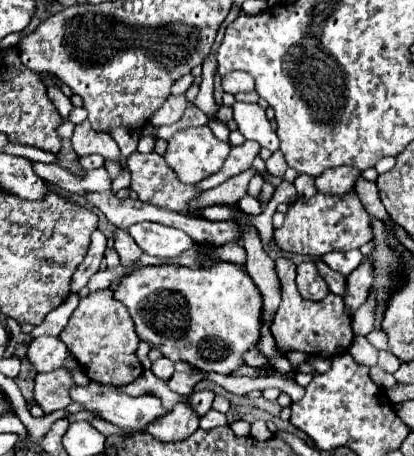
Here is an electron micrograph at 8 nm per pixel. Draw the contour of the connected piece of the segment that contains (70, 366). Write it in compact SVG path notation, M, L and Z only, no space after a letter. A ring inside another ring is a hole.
M68 352L66 368L58 368L56 372L36 376L34 398L44 408L46 414L54 412L54 410L60 410L60 408L66 408L72 402L70 388L76 386L74 378L72 378L74 368L80 370L80 366L78 366L76 358L72 356L72 352Z

